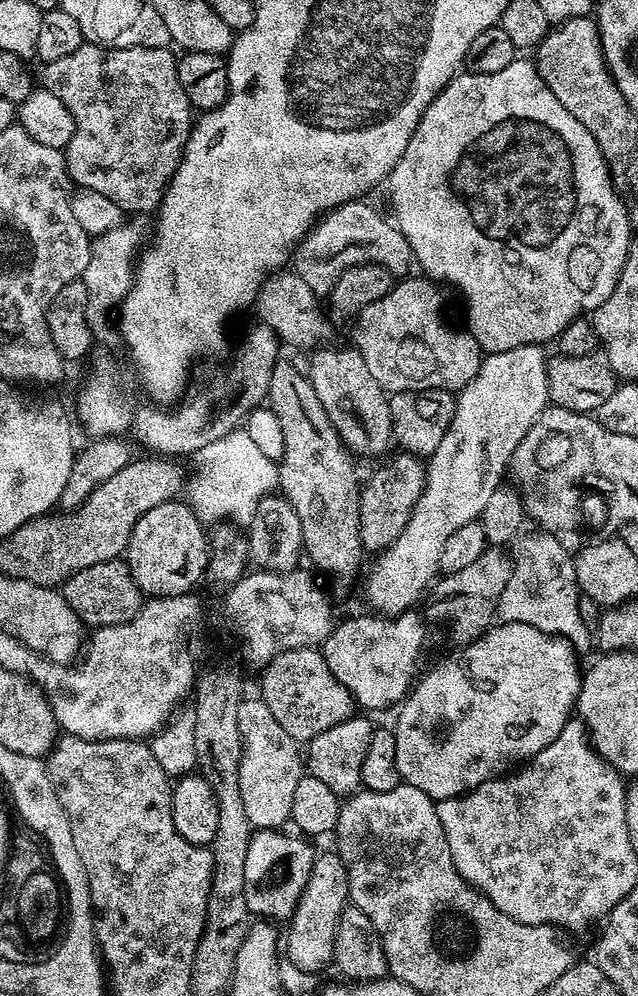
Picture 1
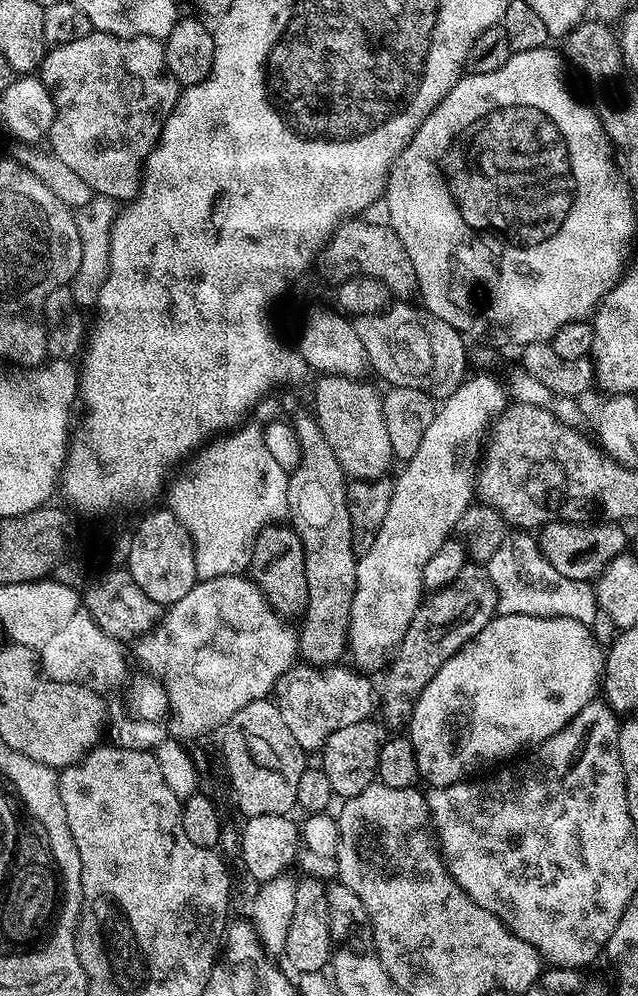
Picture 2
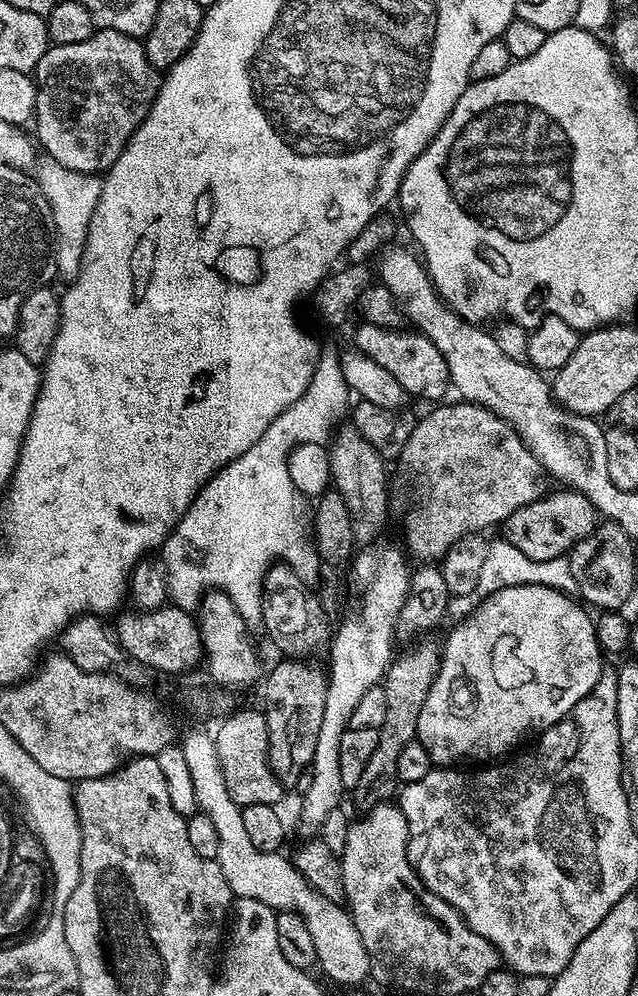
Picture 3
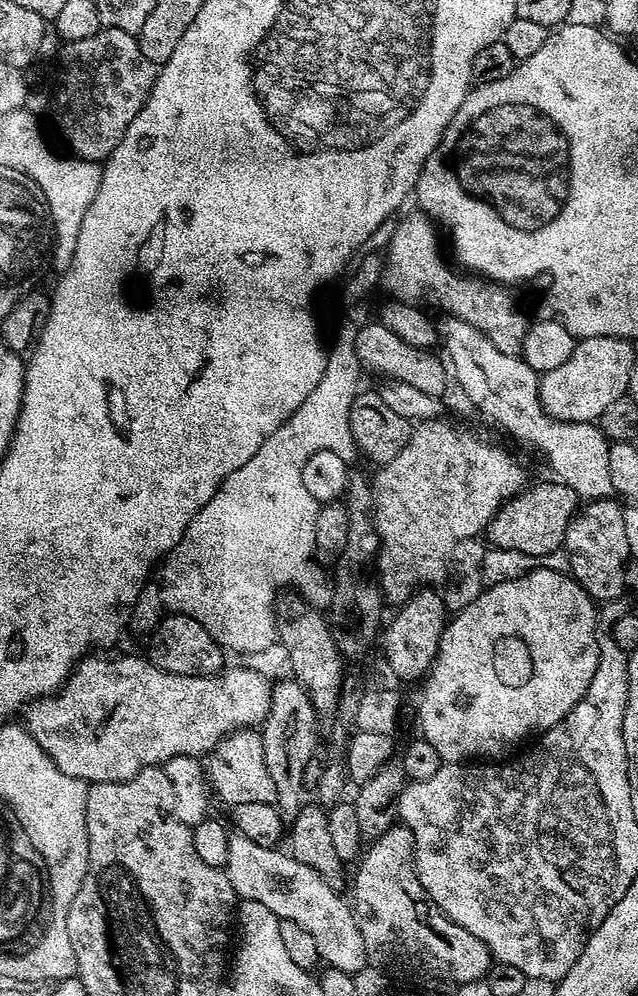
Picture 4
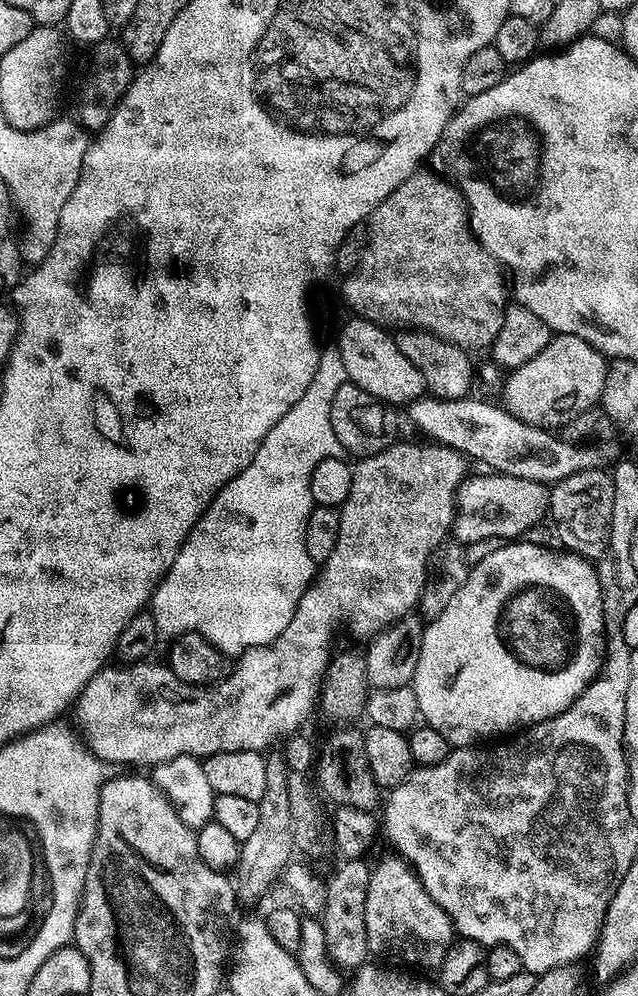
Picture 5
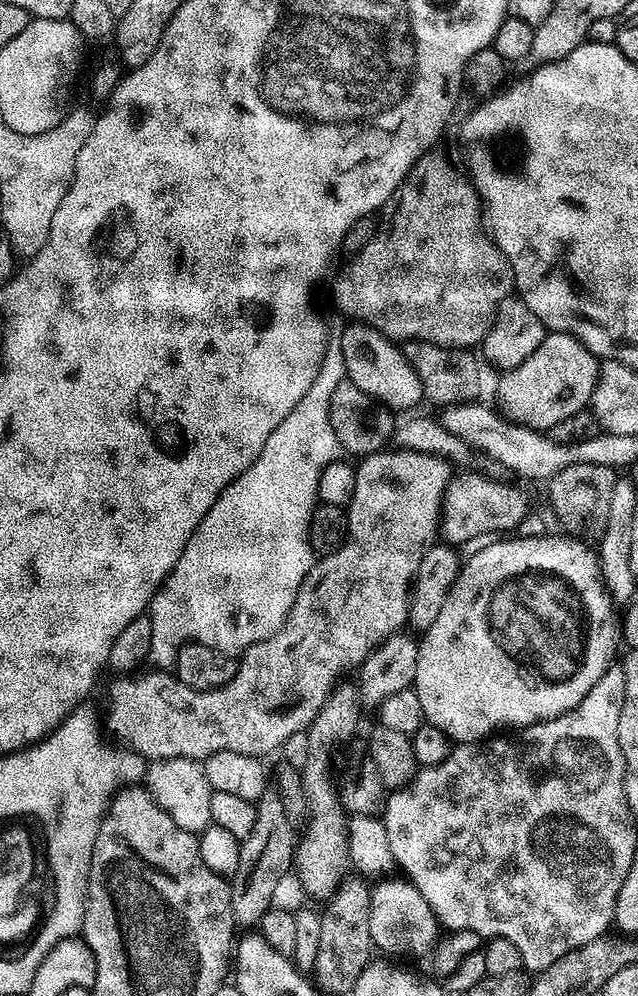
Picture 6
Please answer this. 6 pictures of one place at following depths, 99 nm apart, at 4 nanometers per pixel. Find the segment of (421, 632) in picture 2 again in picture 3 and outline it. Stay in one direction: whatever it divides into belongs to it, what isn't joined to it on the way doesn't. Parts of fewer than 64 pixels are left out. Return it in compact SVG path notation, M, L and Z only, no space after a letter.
M439 643L416 644L413 648L406 649L401 656L400 654L401 652L388 665L388 670L382 679L386 696L386 718L379 728L378 746L374 746L374 754L370 754L370 762L366 762L366 770L358 780L358 786L350 792L360 810L391 801L397 795L398 753L402 750L402 746L406 746L406 742L416 739L418 714L422 714L422 706L426 706L426 694L430 694L430 686L434 686L440 669L442 648Z

